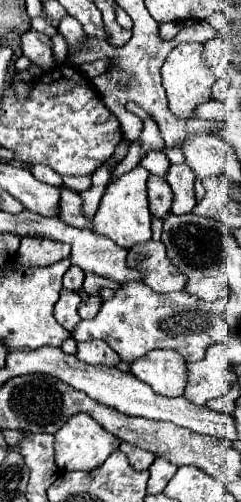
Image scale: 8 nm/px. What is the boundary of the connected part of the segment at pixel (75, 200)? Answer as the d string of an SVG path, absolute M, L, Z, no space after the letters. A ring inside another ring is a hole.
M61 189L61 197L59 197L59 219L65 221L67 225L73 227L87 227L93 229L93 221L91 219L83 219L83 209L81 209L81 197L73 191Z

